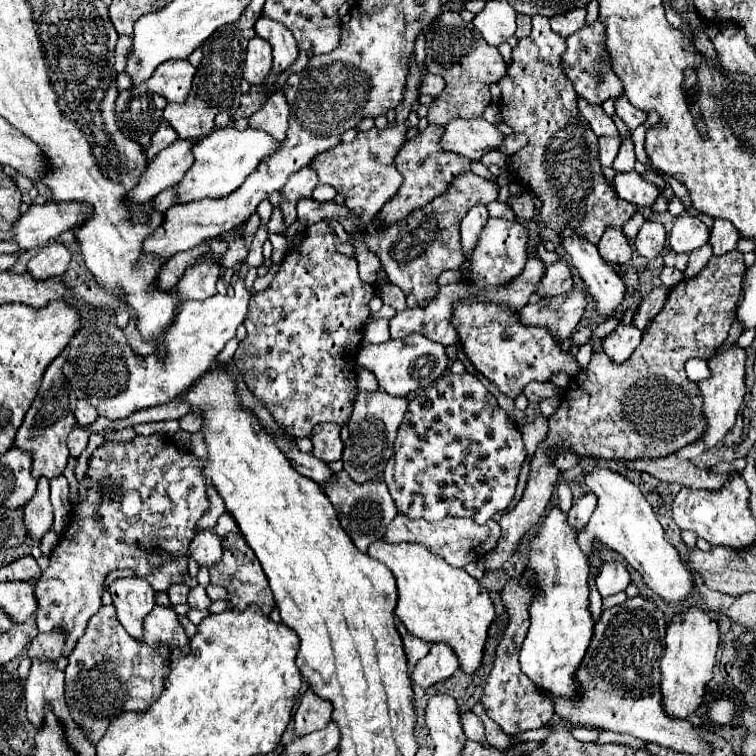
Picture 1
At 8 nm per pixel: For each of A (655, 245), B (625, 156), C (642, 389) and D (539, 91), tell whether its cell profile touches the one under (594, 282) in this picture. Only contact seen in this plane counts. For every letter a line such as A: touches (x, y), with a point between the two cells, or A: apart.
A: apart
B: apart
C: apart
D: touches (581, 235)

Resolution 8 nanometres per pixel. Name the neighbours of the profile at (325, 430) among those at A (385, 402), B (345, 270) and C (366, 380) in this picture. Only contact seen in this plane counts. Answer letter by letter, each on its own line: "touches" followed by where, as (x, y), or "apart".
A: touches (342, 450)
B: touches (324, 422)
C: apart

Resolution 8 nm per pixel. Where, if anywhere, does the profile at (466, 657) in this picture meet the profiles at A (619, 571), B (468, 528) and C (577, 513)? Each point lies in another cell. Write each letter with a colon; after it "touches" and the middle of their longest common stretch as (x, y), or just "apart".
A: apart
B: touches (427, 548)
C: apart

